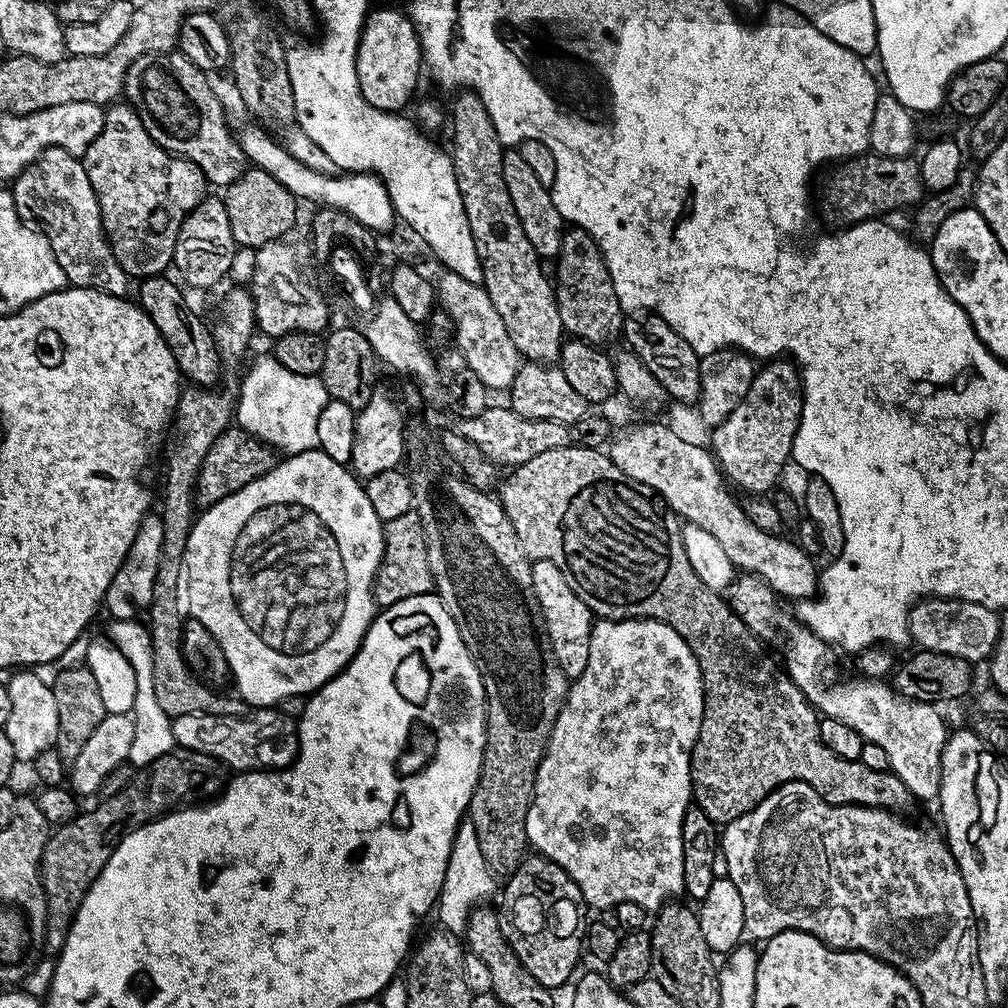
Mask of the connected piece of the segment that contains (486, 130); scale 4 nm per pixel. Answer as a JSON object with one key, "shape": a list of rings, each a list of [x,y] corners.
{"shape":[[[462,90],[455,96],[452,104],[454,134],[450,155],[463,210],[484,271],[484,289],[490,294],[490,302],[494,302],[521,357],[533,364],[555,365],[566,339],[562,318],[558,318],[556,289],[549,273],[547,276],[540,265],[543,264],[542,257],[526,239],[514,202],[507,193],[506,180],[502,175],[504,145],[490,121],[489,111],[482,105],[476,92]]]}

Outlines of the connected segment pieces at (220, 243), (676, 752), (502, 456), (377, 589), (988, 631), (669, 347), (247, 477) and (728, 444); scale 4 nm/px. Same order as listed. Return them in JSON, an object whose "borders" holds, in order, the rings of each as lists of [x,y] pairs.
{"borders":[[[[205,195],[204,201],[194,206],[194,210],[190,210],[190,214],[184,217],[172,255],[175,271],[180,271],[179,279],[189,289],[214,287],[231,270],[232,263],[236,260],[236,252],[238,253],[234,230],[230,230],[230,218],[226,214],[224,201],[219,195],[212,195]]],[[[597,619],[590,634],[590,658],[586,670],[571,681],[568,696],[552,727],[548,747],[536,767],[536,780],[532,783],[532,801],[526,814],[528,843],[540,851],[543,859],[552,861],[580,888],[580,899],[592,908],[604,908],[608,903],[629,900],[655,914],[669,898],[684,892],[684,851],[682,850],[682,822],[694,796],[692,783],[692,748],[704,725],[704,679],[698,662],[686,642],[670,626],[657,620],[605,620]]],[[[490,406],[475,418],[459,421],[458,431],[462,437],[474,442],[481,454],[497,466],[530,462],[530,458],[538,458],[538,454],[543,454],[546,450],[567,448],[570,443],[569,425],[546,418],[522,418],[522,414],[518,414],[510,406]]],[[[415,511],[402,514],[402,518],[394,518],[384,524],[384,557],[380,563],[380,569],[376,572],[376,581],[372,583],[372,597],[376,599],[381,609],[394,606],[406,598],[415,596],[427,596],[433,591],[432,571],[426,554],[426,542],[424,531],[420,529],[418,517]]],[[[930,596],[917,600],[908,610],[908,634],[917,649],[962,658],[973,666],[979,665],[979,660],[984,662],[991,657],[999,633],[1000,616],[978,602]]],[[[632,314],[625,319],[622,333],[623,343],[639,360],[658,378],[664,388],[664,395],[669,401],[677,400],[680,404],[695,405],[700,398],[700,357],[676,333],[662,317],[655,314]]],[[[229,426],[212,443],[212,449],[206,454],[202,462],[202,470],[198,470],[196,479],[196,503],[201,509],[214,506],[222,502],[230,494],[242,490],[250,482],[262,478],[270,469],[278,463],[277,453],[270,445],[259,440],[254,434],[250,434],[245,428]]],[[[788,358],[765,363],[743,396],[741,404],[740,401],[733,403],[728,419],[711,429],[710,451],[725,481],[733,489],[748,492],[744,494],[768,494],[777,487],[776,479],[783,474],[784,463],[789,463],[792,443],[800,428],[804,397],[797,365]]]]}

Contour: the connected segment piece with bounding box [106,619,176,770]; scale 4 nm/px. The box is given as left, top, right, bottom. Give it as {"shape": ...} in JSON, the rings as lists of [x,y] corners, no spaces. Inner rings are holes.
{"shape":[[[109,619],[108,633],[106,639],[118,650],[122,650],[126,662],[134,670],[134,682],[138,682],[138,694],[134,694],[134,706],[130,713],[133,722],[136,724],[134,742],[130,746],[130,754],[127,763],[133,769],[145,768],[150,762],[162,758],[162,754],[171,752],[176,739],[172,733],[172,720],[158,706],[158,697],[154,695],[154,654],[152,653],[152,639],[147,627],[139,619],[135,620],[114,620]]]}

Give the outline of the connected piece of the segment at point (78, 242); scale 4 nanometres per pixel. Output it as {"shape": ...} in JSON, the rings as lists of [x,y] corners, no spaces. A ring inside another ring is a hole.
{"shape":[[[47,148],[27,170],[11,181],[10,191],[21,220],[29,226],[35,226],[40,235],[50,242],[50,250],[54,250],[54,258],[58,258],[58,266],[62,266],[71,287],[93,288],[111,296],[129,295],[130,277],[114,258],[100,217],[98,198],[94,194],[94,186],[90,186],[90,178],[86,178],[81,157],[71,156],[64,148]]]}

